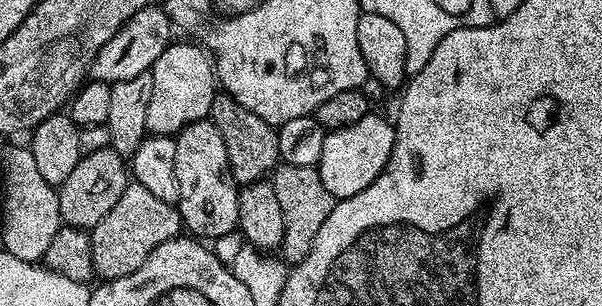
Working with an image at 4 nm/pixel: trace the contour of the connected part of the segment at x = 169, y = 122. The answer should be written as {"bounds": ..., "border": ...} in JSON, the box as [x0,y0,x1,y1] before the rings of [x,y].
{"bounds":[146,42,216,137],"border":[[[188,42],[171,43],[156,59],[156,63],[150,69],[152,75],[152,99],[148,99],[148,123],[146,132],[150,135],[169,137],[177,135],[185,125],[191,125],[197,121],[205,121],[210,116],[210,108],[216,96],[216,74],[213,60],[201,44],[189,45]]]}

